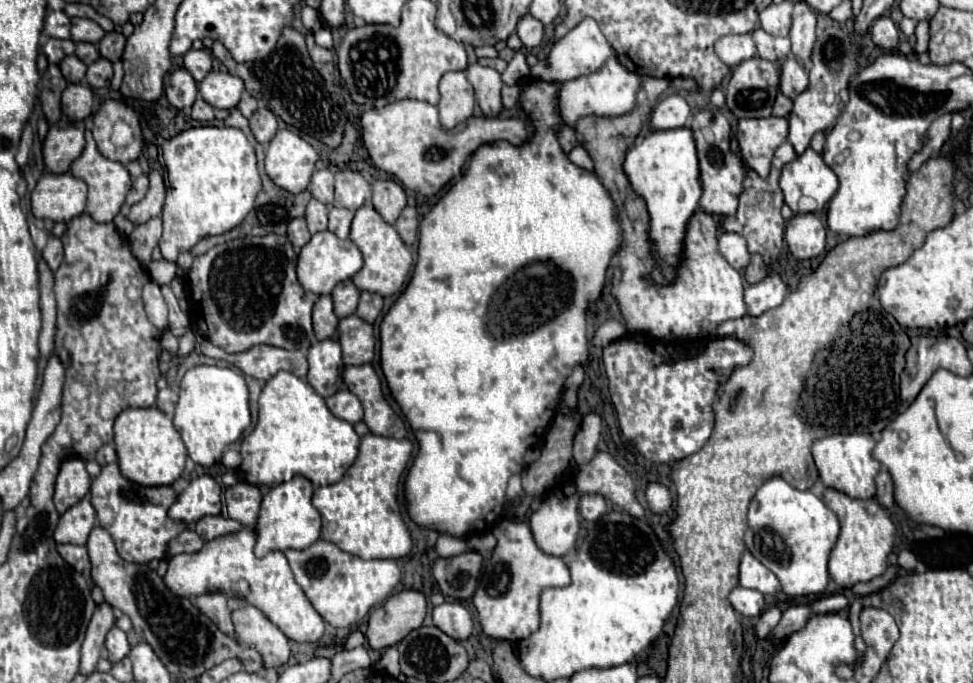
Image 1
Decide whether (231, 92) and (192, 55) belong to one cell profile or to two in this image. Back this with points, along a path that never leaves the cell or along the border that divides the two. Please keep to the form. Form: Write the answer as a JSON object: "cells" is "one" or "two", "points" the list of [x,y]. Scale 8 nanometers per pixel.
{"cells":"two","points":[[198,83],[201,82],[201,80],[205,78],[205,76],[214,69]]}

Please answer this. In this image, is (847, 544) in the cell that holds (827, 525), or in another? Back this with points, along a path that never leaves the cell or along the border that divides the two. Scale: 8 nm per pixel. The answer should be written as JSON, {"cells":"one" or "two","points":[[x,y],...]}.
{"cells":"two","points":[[820,495],[823,502],[837,514],[840,522],[839,539],[831,550],[828,561],[831,584]]}

